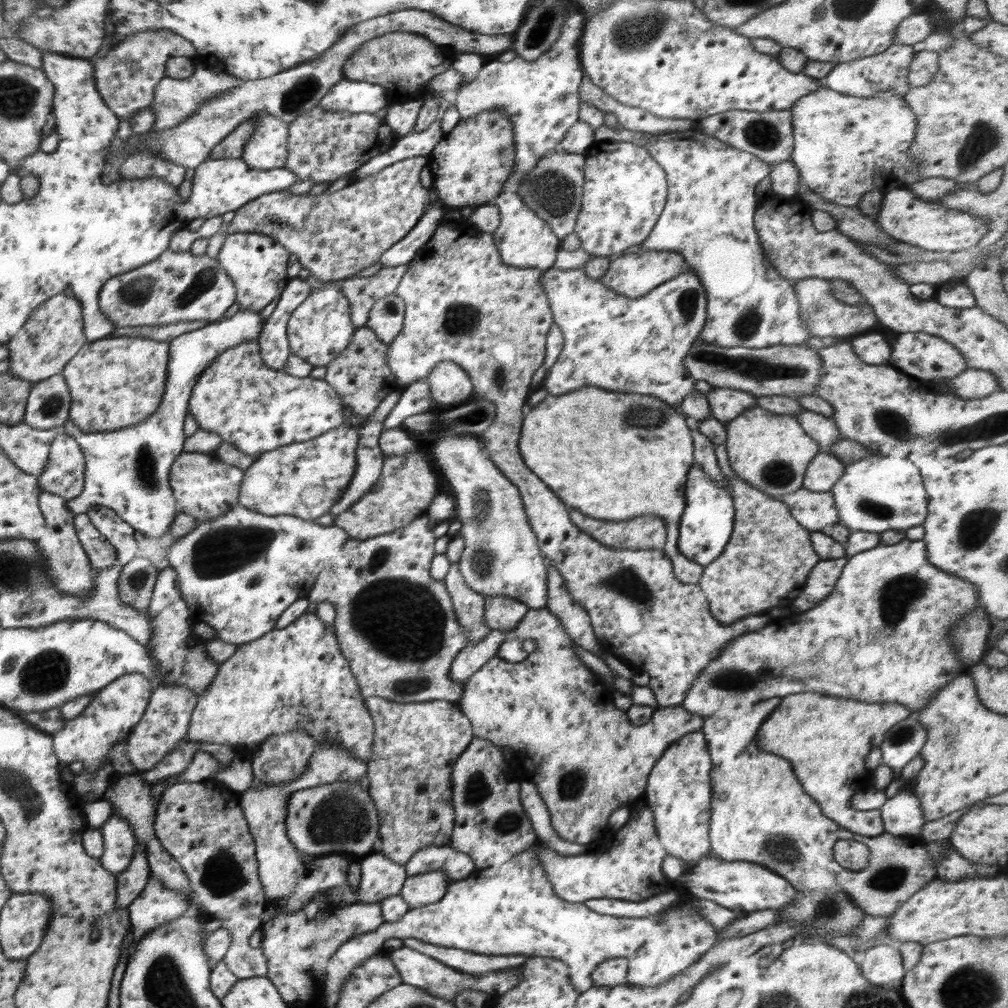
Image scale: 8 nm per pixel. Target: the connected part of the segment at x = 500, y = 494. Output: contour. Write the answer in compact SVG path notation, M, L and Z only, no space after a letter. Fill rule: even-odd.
M439 432L439 434L434 434L437 439L430 445L433 452L434 459L433 464L437 467L439 473L446 477L448 484L450 484L450 490L452 492L452 498L455 504L455 516L457 520L462 524L460 528L460 535L464 541L464 552L458 560L458 570L460 571L461 578L467 584L468 588L477 592L480 596L509 596L510 598L515 598L520 602L523 602L530 609L547 609L547 570L549 568L547 560L539 550L536 535L530 527L526 512L524 511L524 506L522 503L522 498L520 497L520 492L513 485L513 482L508 480L494 465L494 463L489 459L489 453L485 450L485 442L481 435L476 434L453 434L453 432Z

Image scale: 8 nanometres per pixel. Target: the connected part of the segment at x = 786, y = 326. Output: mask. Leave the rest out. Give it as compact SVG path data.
M688 131L651 133L654 139L649 141L647 144L641 144L643 147L646 147L648 154L650 154L652 158L655 158L656 162L665 170L668 190L666 204L664 205L662 214L658 217L657 223L650 231L650 234L646 237L646 240L643 243L640 243L640 246L642 246L644 250L672 250L680 253L684 257L689 268L693 270L693 272L696 273L696 276L701 280L705 292L707 293L707 317L706 322L704 323L704 328L699 334L699 340L701 342L706 344L714 343L724 348L746 347L751 349L761 349L778 344L807 346L806 342L813 336L813 334L805 327L805 322L801 319L800 305L796 293L792 290L794 282L787 278L782 278L780 274L776 272L772 263L766 258L761 244L759 243L758 233L756 232L753 221L754 213L759 203L756 194L756 186L758 186L760 180L770 174L772 167L769 162L760 160L752 154L726 145L726 143L722 143L720 140L712 136L702 134L699 138L694 140L690 134L691 133Z

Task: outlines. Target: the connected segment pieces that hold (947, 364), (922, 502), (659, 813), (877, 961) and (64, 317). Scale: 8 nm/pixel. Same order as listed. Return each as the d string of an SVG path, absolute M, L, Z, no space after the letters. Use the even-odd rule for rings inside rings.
M899 333L887 364L900 372L912 375L928 382L944 378L954 378L968 368L963 354L943 338L928 333Z
M880 451L845 465L840 480L832 487L832 498L838 510L838 523L851 531L882 533L923 525L927 518L928 496L920 473L912 462L895 453Z
M692 731L675 740L648 773L648 782L643 794L645 806L653 812L657 837L668 855L677 856L689 864L698 862L709 851L709 822L711 819L711 771L712 760L704 733Z
M891 945L869 948L858 958L861 974L876 986L894 984L905 975L899 949Z
M64 293L49 298L48 306L40 305L40 310L32 314L28 326L19 330L7 346L11 356L11 374L30 382L43 381L62 372L71 358L86 345L86 324L83 322L82 302Z

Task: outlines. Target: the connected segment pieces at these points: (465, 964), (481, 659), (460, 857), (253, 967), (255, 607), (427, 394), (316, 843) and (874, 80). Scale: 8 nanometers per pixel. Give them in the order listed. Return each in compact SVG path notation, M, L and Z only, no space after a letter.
M404 938L403 946L427 954L443 962L446 966L451 966L456 971L460 971L460 973L466 973L466 975L478 978L492 972L521 966L526 959L534 957L525 954L478 954L468 950L460 950L459 948L436 946L417 938Z
M514 629L508 631L491 631L477 644L465 646L452 661L448 678L455 682L467 682L487 660L497 656L497 650L501 647L508 635L514 635Z
M448 844L419 850L404 864L404 868L408 877L438 870L444 871L452 881L459 882L472 874L477 866L470 856Z
M208 779L200 782L181 782L168 785L162 792L155 813L155 835L161 847L180 864L194 891L193 902L202 908L209 918L223 920L222 927L231 932L232 942L223 956L223 963L238 979L260 977L268 974L267 960L260 948L249 945L250 935L264 923L263 911L267 896L258 876L254 839L240 808L241 795L226 785Z
M239 505L174 540L166 564L176 571L177 585L191 612L192 623L210 626L210 630L216 630L216 640L238 646L275 629L278 617L293 602L308 596L320 571L348 539L338 526L318 526L314 521L291 515L265 516Z
M415 380L404 387L396 406L383 420L383 428L400 427L401 422L414 414L422 414L430 410L431 392L426 380Z
M337 780L330 784L295 790L287 800L286 836L296 850L312 856L348 854L358 859L379 846L379 820L366 782Z
M894 44L880 54L835 65L822 82L828 86L828 89L850 96L870 98L882 91L895 91L897 94L905 96L910 91L908 69L914 54L912 45Z

